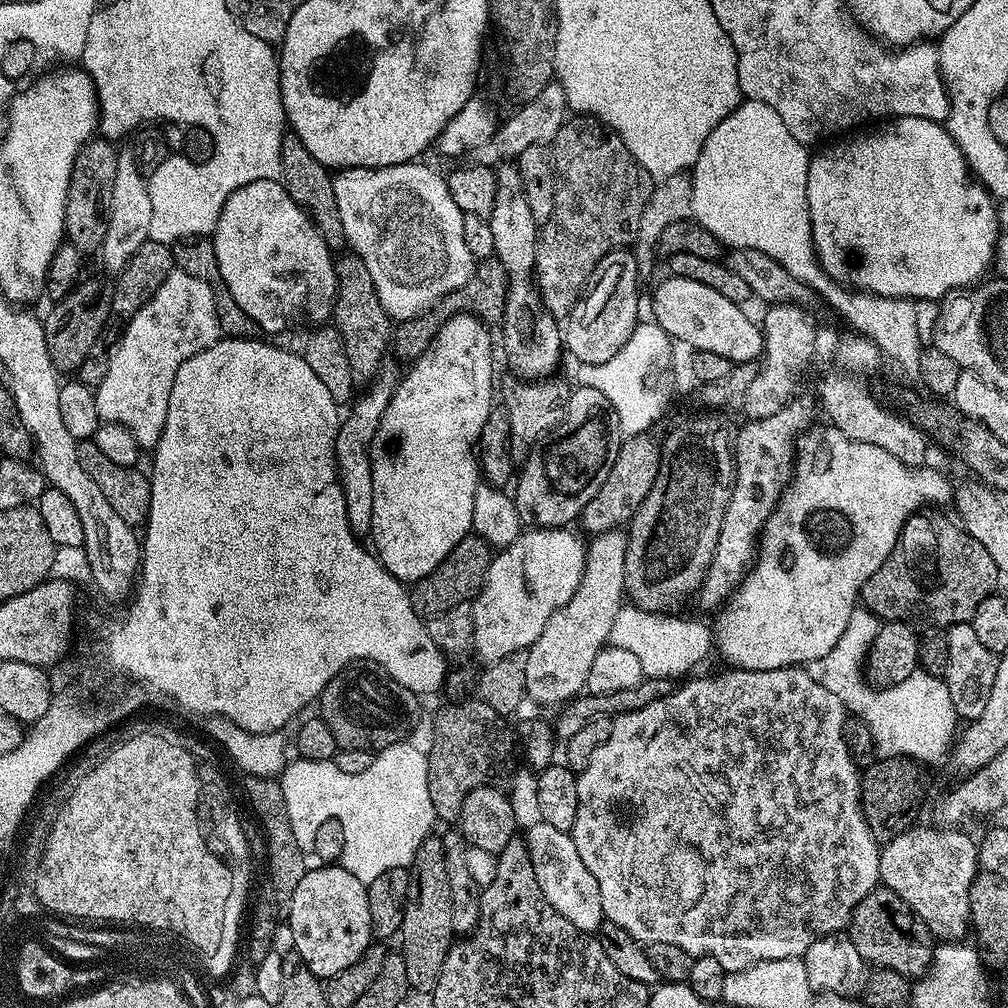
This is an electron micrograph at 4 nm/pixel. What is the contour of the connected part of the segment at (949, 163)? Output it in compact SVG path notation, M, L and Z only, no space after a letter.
M898 116L885 119L867 130L857 131L856 134L857 136L853 140L844 140L841 144L829 143L824 146L829 146L829 148L822 149L817 156L815 153L808 161L806 202L810 210L812 249L816 252L816 260L820 263L821 270L831 280L843 284L849 289L872 292L876 296L902 296L906 300L917 302L923 302L923 300L936 302L945 294L951 293L961 286L972 286L983 281L986 276L984 271L990 268L990 261L995 257L996 237L1000 234L1000 224L996 221L997 205L987 189L969 171L962 150L955 144L945 125L939 120L930 118Z

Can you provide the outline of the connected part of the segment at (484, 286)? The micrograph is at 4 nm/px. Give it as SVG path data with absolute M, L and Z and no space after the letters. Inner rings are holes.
M495 258L479 261L475 273L467 284L455 292L446 294L430 310L426 310L420 316L409 320L399 321L394 328L394 352L397 352L407 362L415 360L425 352L434 342L438 330L442 330L445 322L457 314L475 314L485 322L499 321L504 314L504 303L508 297L508 275L502 266L502 262Z

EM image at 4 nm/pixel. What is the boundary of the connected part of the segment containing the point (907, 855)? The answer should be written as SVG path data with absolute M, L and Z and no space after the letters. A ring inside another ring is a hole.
M952 826L936 828L907 828L898 838L883 845L880 850L880 884L894 890L906 906L922 922L928 924L933 937L944 942L956 942L970 928L972 899L970 890L976 877L975 839Z

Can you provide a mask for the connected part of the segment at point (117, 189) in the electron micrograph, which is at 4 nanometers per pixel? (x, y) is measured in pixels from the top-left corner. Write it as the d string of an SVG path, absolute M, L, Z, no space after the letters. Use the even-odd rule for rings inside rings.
M131 151L118 155L118 174L114 174L114 194L110 194L106 238L98 259L112 272L123 273L134 258L135 251L148 240L150 234L150 194L145 173L141 172Z

